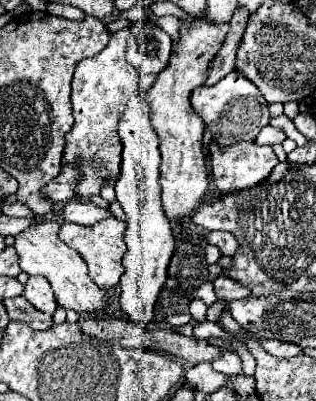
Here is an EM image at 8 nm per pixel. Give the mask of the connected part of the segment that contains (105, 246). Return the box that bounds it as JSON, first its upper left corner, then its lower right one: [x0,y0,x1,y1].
[59,216,127,288]

